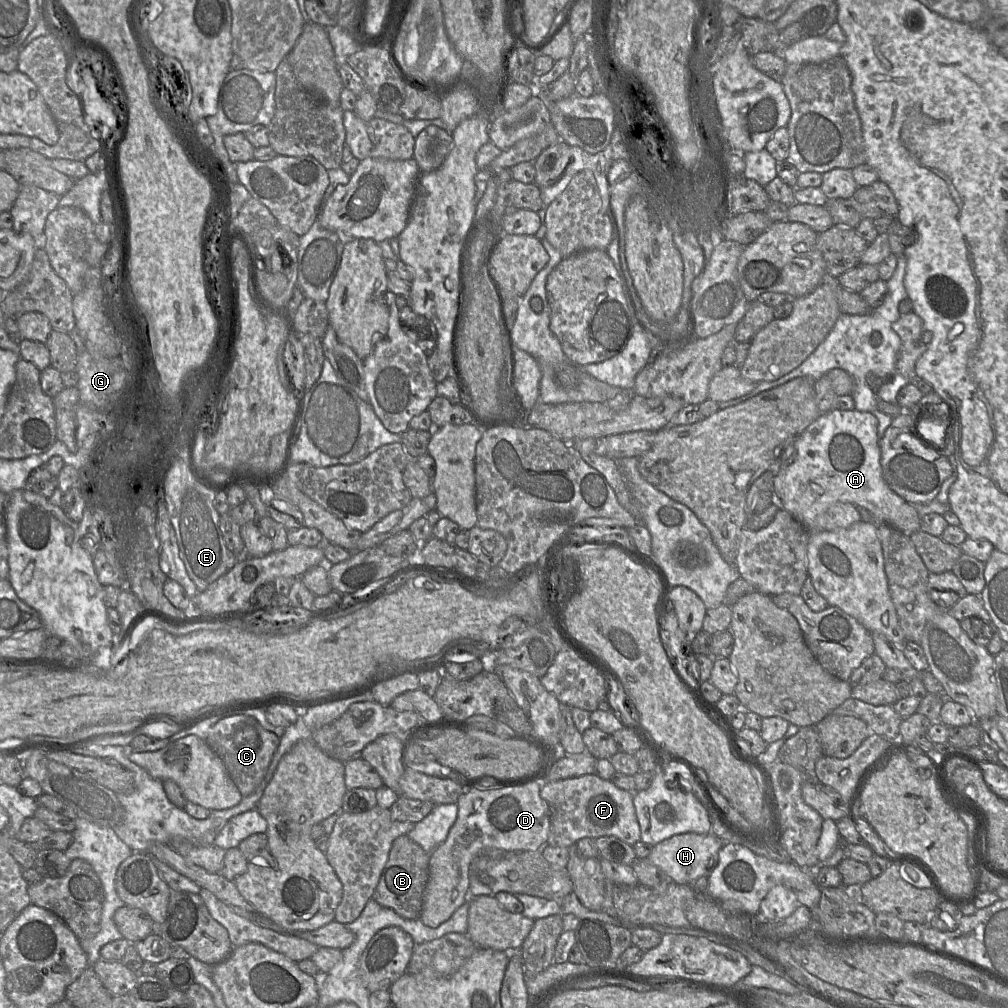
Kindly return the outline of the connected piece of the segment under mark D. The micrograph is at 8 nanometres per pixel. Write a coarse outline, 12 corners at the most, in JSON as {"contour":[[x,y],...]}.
{"contour":[[541,783],[460,795],[430,854],[419,916],[438,927],[465,902],[478,856],[547,845]]}

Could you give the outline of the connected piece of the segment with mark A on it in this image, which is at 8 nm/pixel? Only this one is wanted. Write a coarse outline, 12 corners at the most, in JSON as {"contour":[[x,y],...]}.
{"contour":[[822,413],[782,453],[774,491],[808,531],[836,502],[911,536],[881,467],[878,419]]}

